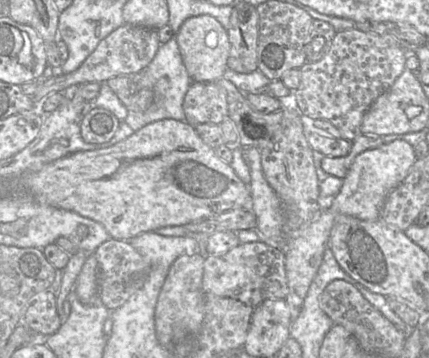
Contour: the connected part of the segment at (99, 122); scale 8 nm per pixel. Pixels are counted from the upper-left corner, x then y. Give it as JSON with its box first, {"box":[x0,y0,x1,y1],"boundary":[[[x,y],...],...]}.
{"box":[80,107,121,143],"boundary":[[[95,107],[80,122],[81,136],[87,143],[105,143],[114,137],[120,124],[121,121],[112,112]]]}

